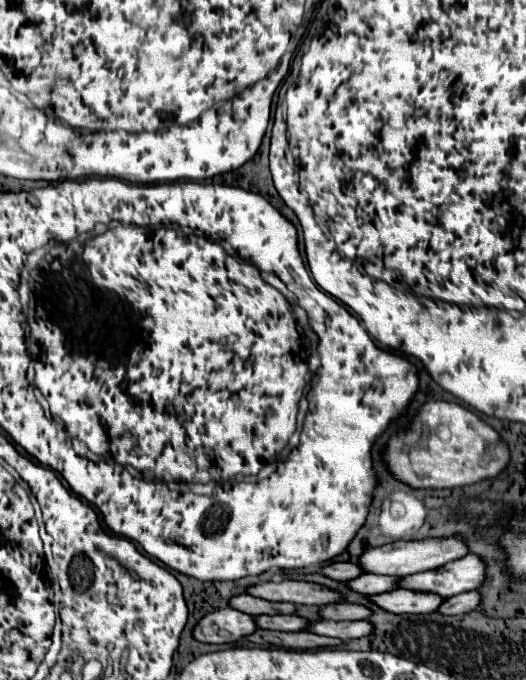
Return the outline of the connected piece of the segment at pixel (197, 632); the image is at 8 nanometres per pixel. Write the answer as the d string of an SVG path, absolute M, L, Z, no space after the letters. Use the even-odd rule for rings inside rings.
M232 607L208 613L194 629L194 637L202 643L236 643L258 629L256 619Z

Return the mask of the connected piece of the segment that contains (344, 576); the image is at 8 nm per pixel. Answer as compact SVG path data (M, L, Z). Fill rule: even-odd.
M338 561L338 563L324 567L322 573L332 579L338 579L338 581L350 581L350 579L360 577L364 573L364 569L356 561Z

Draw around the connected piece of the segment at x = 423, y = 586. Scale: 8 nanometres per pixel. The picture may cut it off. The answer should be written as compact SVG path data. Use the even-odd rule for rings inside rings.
M468 553L458 561L450 561L448 565L442 565L440 569L408 575L404 577L400 587L452 597L464 591L478 589L486 579L484 569L486 569L484 559L476 553Z

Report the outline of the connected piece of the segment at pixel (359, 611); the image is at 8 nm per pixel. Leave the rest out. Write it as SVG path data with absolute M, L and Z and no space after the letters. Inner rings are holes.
M336 603L330 607L324 607L322 611L324 619L368 619L372 615L372 609L366 605L358 605L358 603Z

